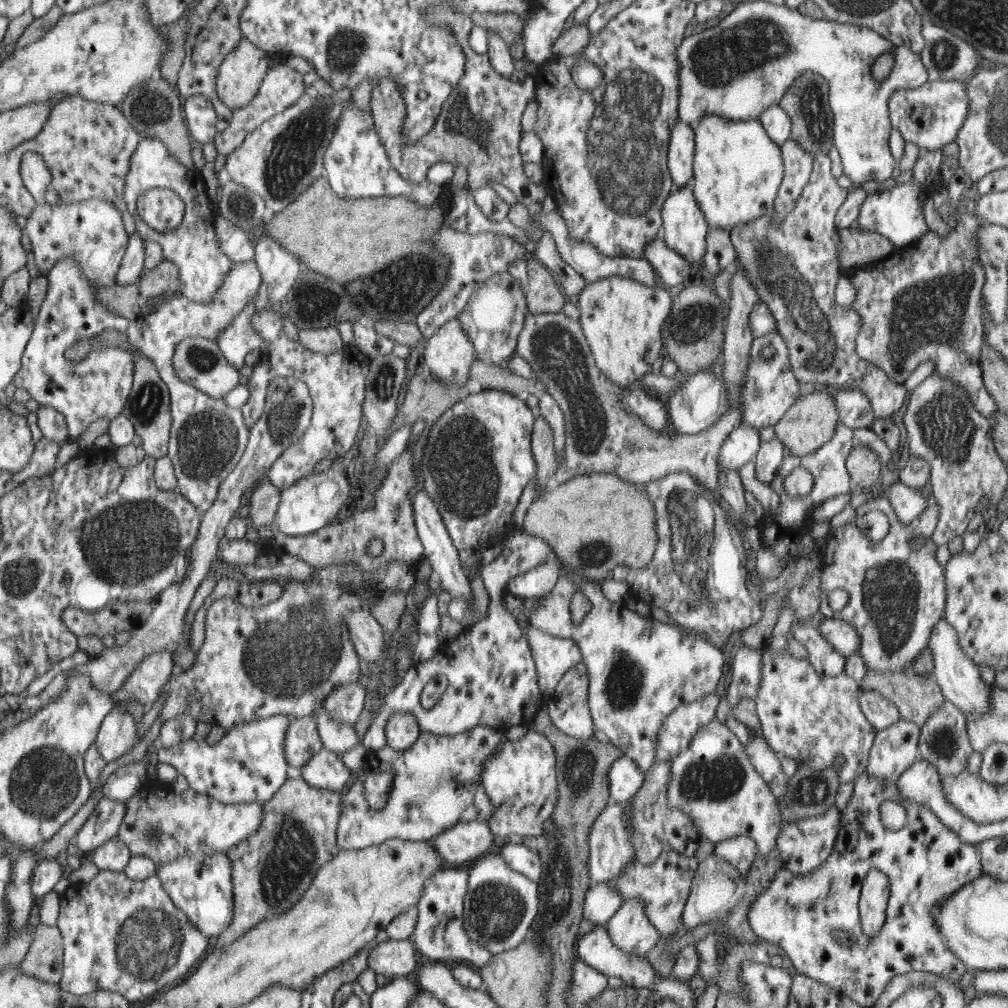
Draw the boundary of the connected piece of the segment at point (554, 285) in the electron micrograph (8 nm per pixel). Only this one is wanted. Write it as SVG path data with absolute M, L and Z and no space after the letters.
M533 256L527 258L527 277L526 300L532 314L563 311L569 298L561 290L556 277Z

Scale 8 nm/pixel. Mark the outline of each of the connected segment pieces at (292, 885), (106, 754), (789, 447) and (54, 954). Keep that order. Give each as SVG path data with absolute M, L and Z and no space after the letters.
M293 774L281 790L264 803L265 818L262 820L262 826L226 853L233 863L236 914L230 927L215 938L213 947L228 947L234 940L240 939L242 935L256 927L261 920L270 919L270 916L280 916L300 902L302 896L312 886L317 871L329 860L335 859L340 852L336 846L336 824L338 818L341 818L343 804L340 791L314 790L299 774Z
M113 708L105 717L95 744L102 758L108 763L133 749L142 740L136 736L136 729L137 723L127 711Z
M827 387L817 388L806 396L798 397L798 400L786 411L784 418L774 425L775 437L782 440L786 452L793 456L806 456L816 452L823 444L834 436L839 414L834 406L834 392L836 390Z
M37 922L32 934L28 954L19 968L24 976L54 983L61 982L62 972L62 937L56 925Z

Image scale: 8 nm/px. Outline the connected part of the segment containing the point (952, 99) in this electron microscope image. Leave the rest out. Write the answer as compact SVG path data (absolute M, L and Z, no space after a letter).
M926 81L913 89L898 89L888 101L891 126L901 133L905 142L916 144L922 151L941 150L954 141L959 128L964 124L970 99L962 81Z

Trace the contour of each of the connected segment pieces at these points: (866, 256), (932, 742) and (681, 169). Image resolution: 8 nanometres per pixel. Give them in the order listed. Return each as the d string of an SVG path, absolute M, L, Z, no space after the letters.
M858 225L838 230L837 234L839 237L837 260L842 273L856 265L882 261L897 250L884 236L862 230Z
M944 699L941 706L934 710L923 722L919 733L918 749L920 758L936 766L941 776L957 776L967 772L968 759L973 754L971 743L967 736L967 719L952 702Z
M678 118L669 139L669 169L674 184L685 187L693 180L693 163L696 161L696 129Z

